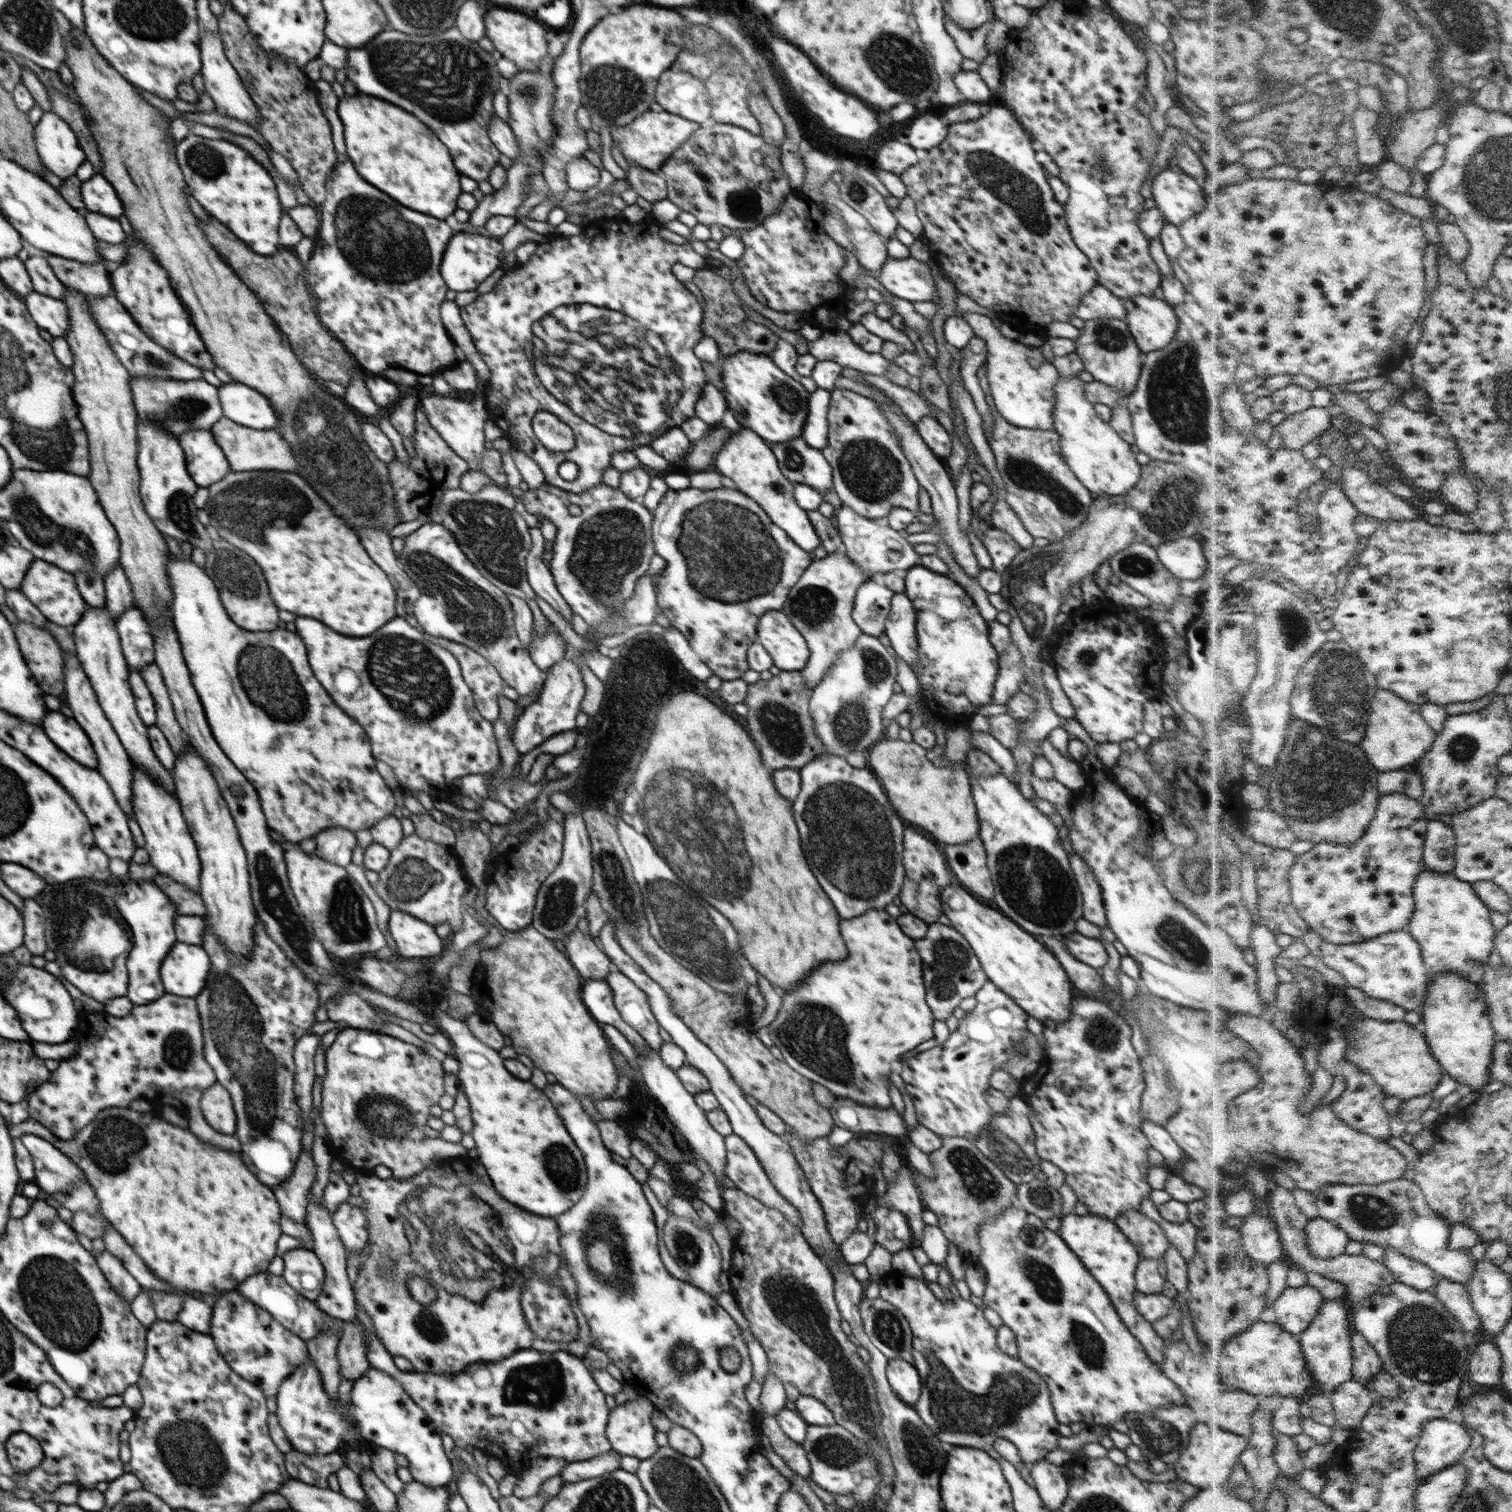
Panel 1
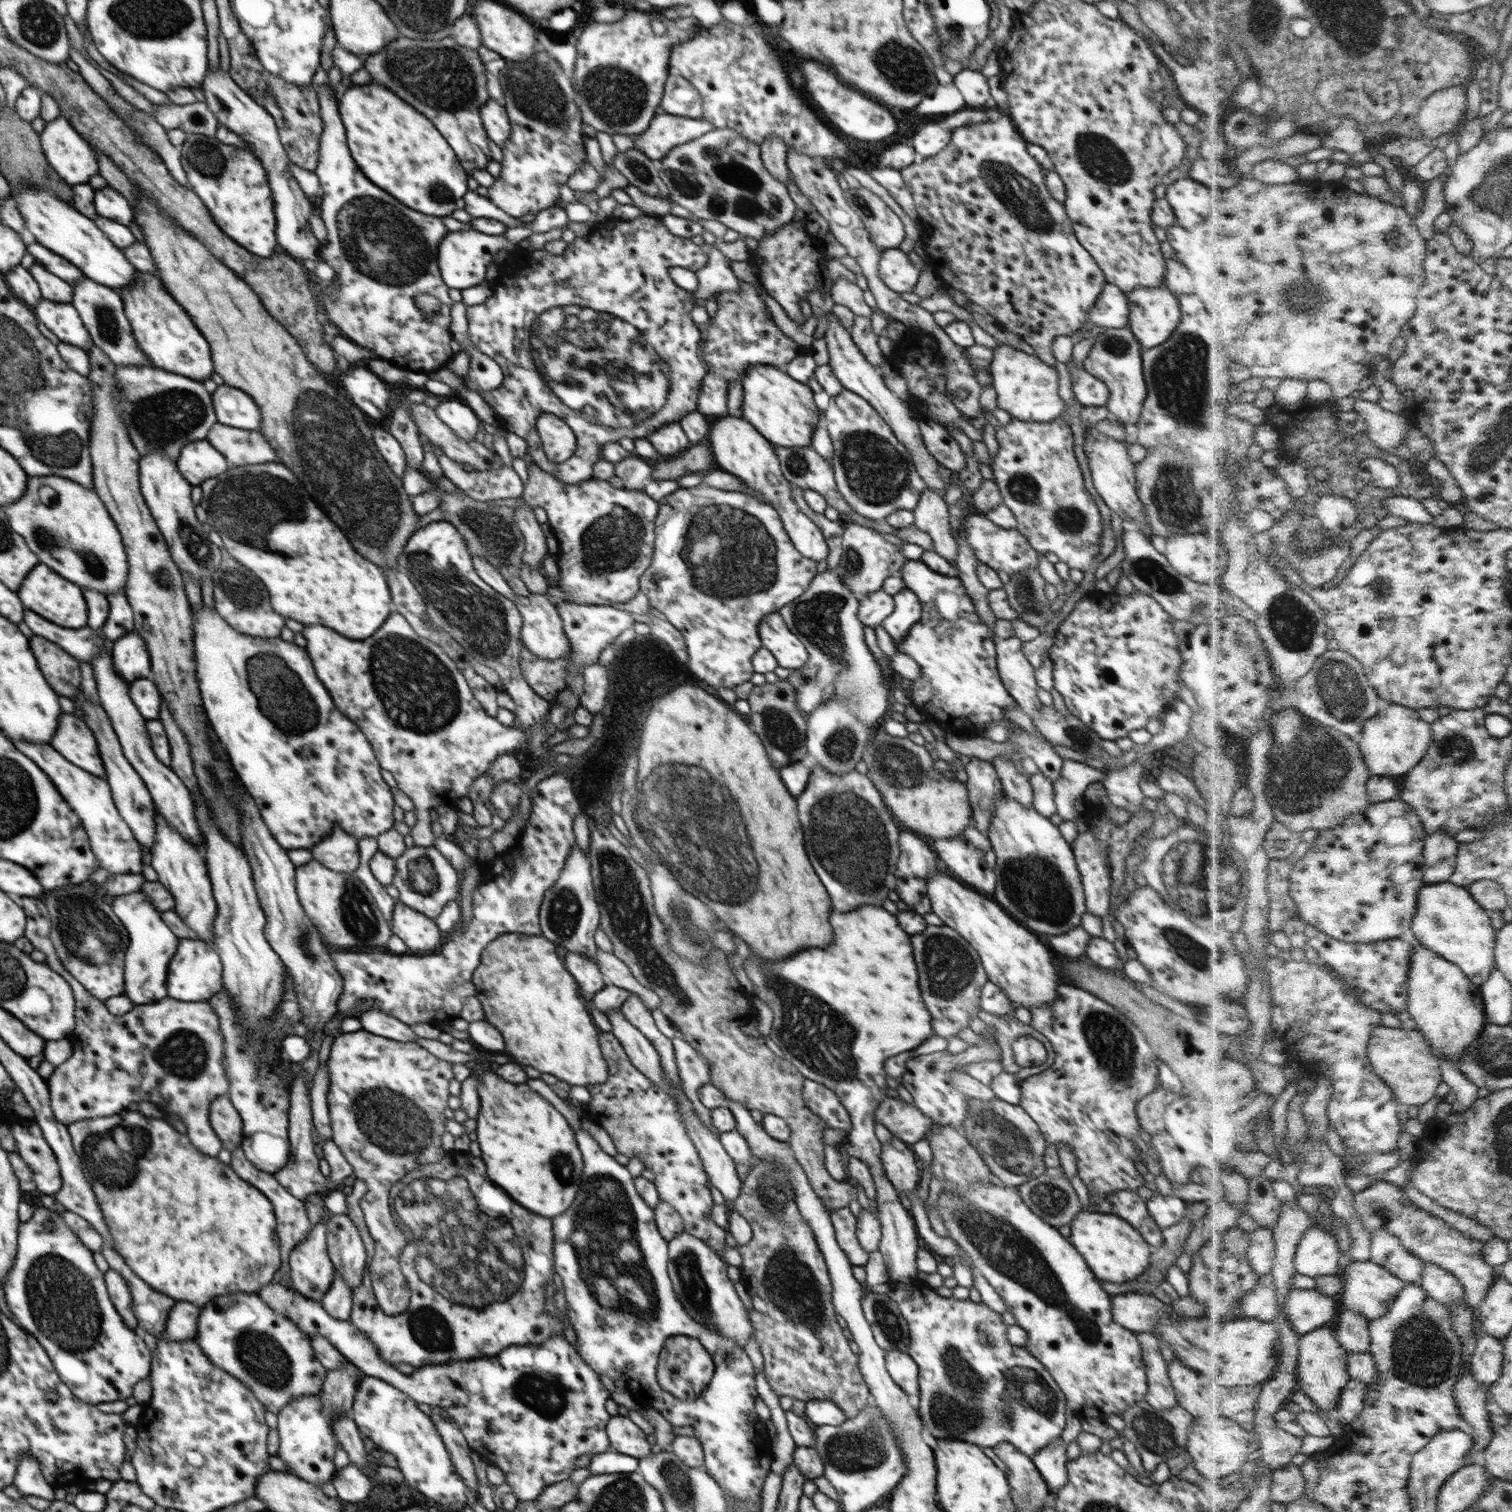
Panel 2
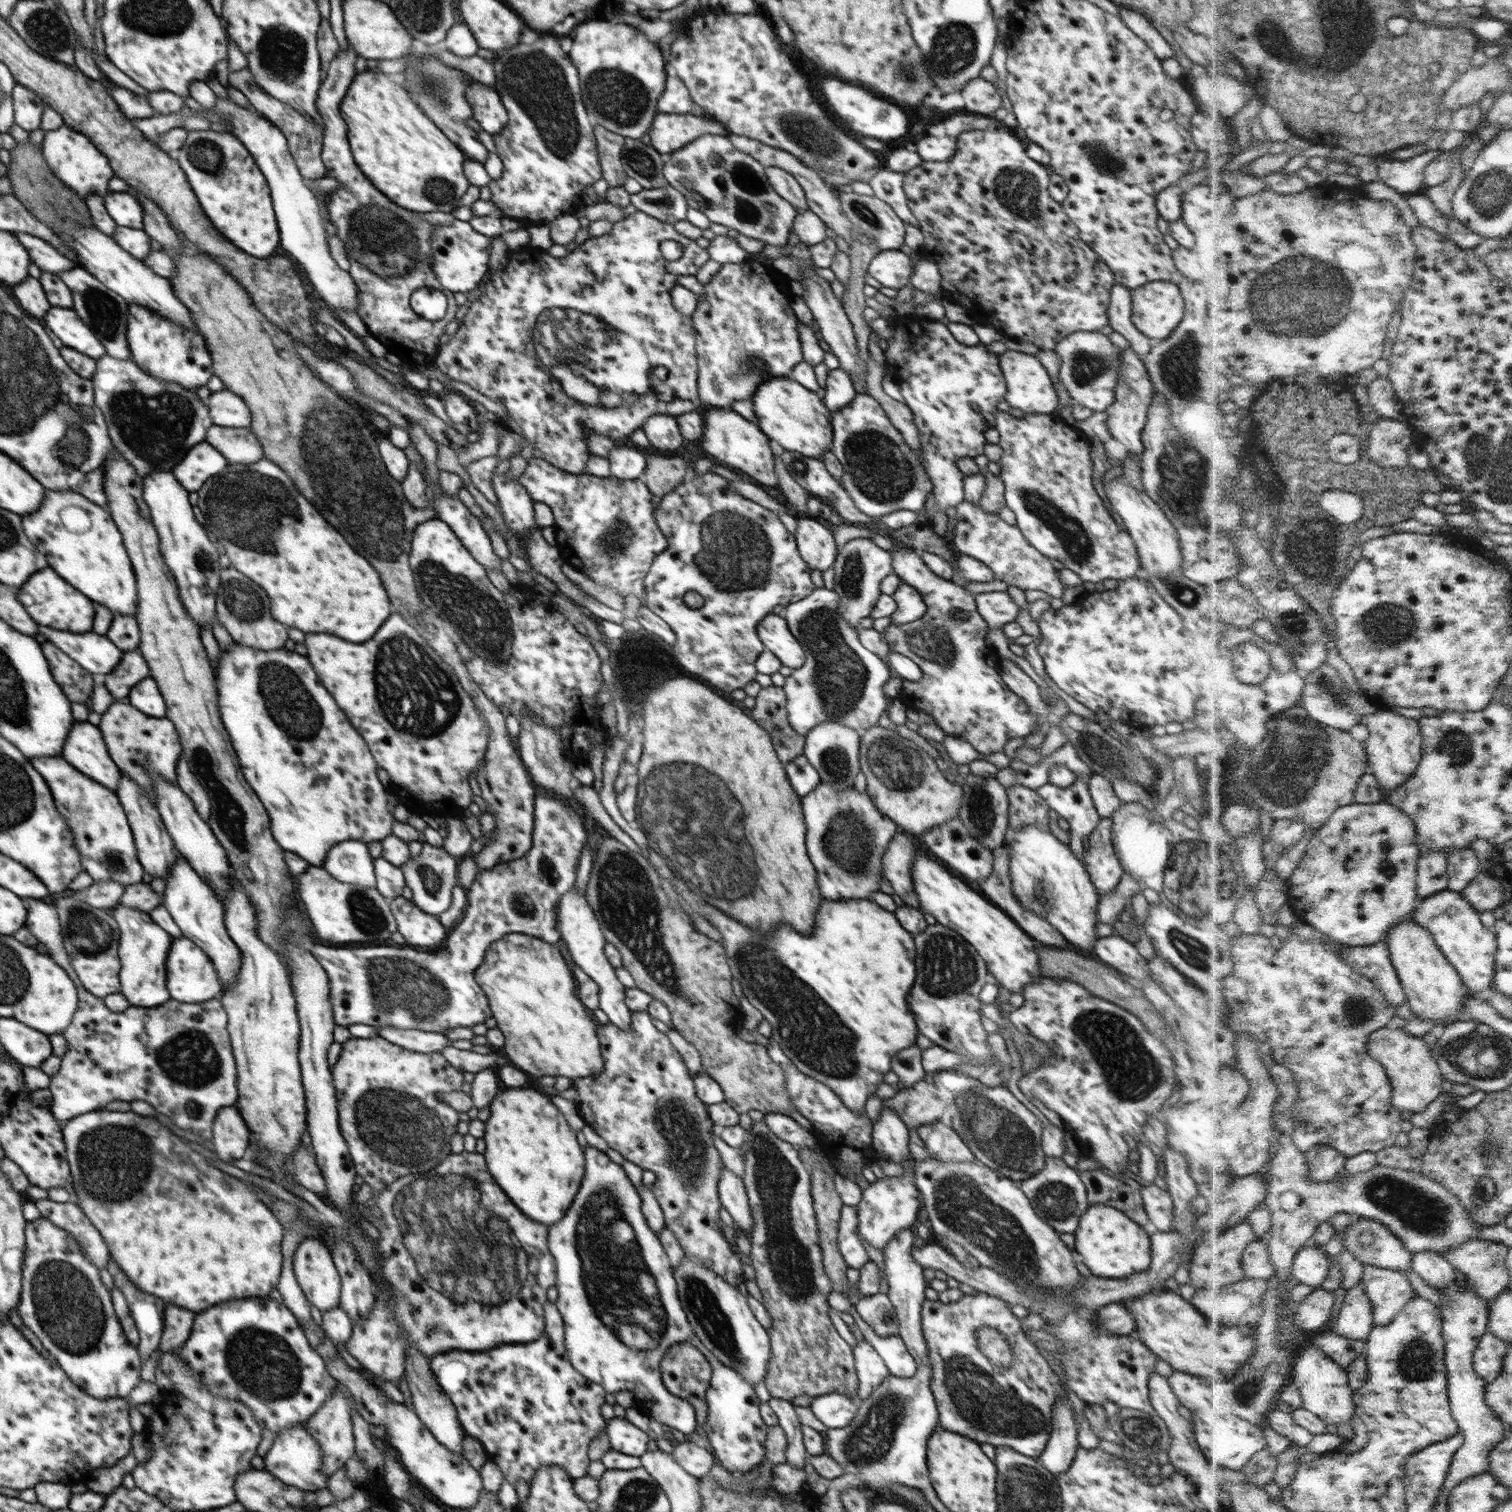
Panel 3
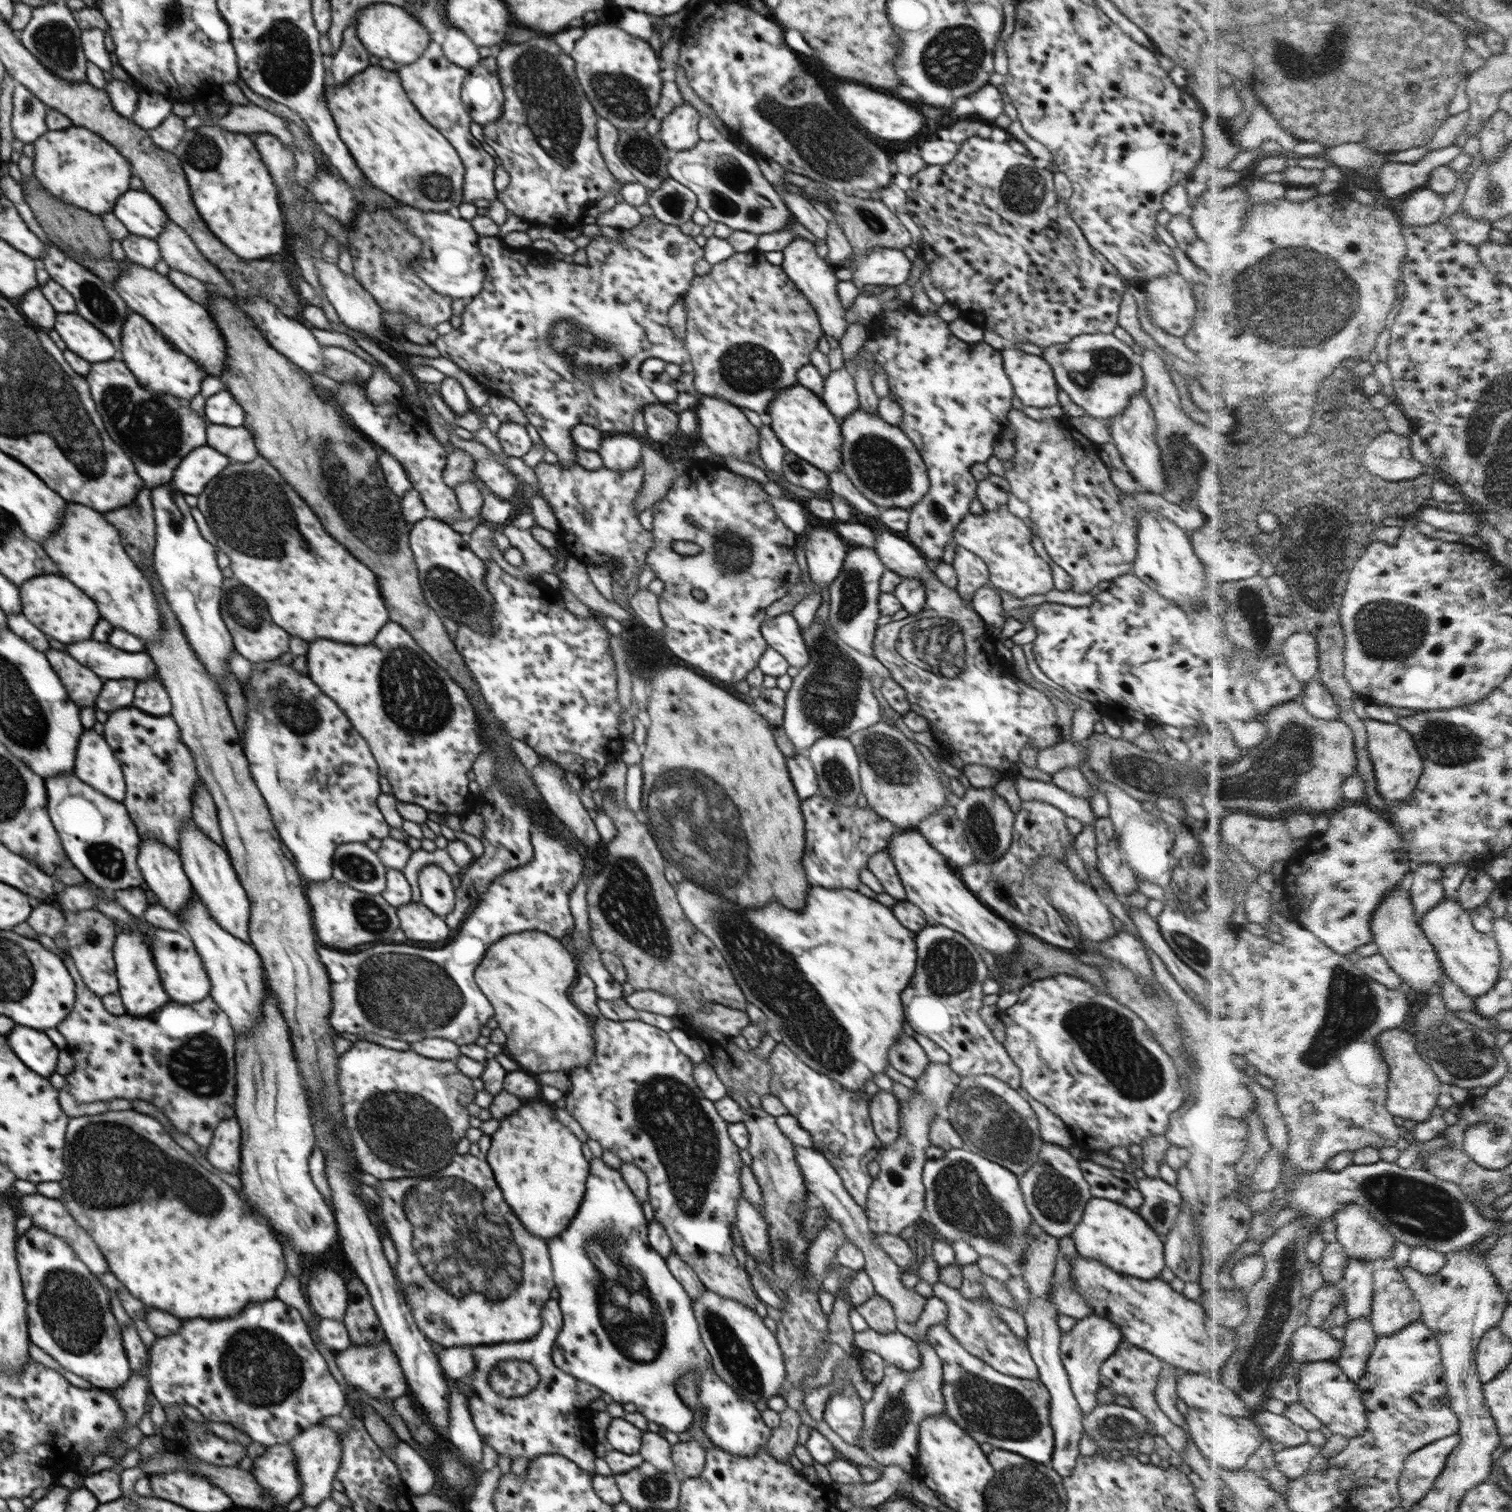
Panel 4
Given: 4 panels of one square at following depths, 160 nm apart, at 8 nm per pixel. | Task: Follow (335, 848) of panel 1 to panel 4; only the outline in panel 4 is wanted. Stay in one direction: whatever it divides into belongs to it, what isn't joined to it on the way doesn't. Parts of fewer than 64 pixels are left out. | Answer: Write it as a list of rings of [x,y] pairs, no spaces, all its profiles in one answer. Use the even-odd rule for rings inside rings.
[[[346,843],[335,850],[333,877],[354,890],[381,894],[387,883],[386,873],[387,868],[366,843]]]

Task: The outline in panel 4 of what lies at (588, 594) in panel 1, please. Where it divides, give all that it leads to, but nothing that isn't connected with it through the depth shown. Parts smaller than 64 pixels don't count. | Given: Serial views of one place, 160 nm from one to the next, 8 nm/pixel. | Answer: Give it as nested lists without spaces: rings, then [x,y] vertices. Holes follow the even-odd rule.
[[[542,460],[534,472],[544,494],[542,498],[559,522],[561,544],[569,556],[587,566],[606,566],[610,574],[619,573],[627,584],[638,576],[638,568],[647,566],[647,552],[655,543],[651,531],[644,530],[640,524],[634,505],[643,485],[644,470],[641,465],[626,472],[614,472],[605,467],[590,471],[577,463],[562,466]]]

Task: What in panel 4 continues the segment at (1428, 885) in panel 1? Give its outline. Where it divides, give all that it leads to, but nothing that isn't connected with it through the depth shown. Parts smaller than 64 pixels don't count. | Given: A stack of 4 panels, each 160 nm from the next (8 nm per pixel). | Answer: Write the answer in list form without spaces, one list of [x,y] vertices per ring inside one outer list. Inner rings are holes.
[[[1446,899],[1422,921],[1424,931],[1439,950],[1447,975],[1467,994],[1478,999],[1488,995],[1499,984],[1503,974],[1503,953],[1494,934],[1476,929],[1472,913],[1458,899]]]

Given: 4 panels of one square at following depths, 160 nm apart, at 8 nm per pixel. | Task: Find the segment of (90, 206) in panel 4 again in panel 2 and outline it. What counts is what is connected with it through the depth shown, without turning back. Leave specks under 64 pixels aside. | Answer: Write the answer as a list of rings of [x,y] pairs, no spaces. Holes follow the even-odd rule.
[[[56,117],[56,120],[47,122],[39,137],[49,165],[66,184],[72,186],[88,183],[92,176],[99,174],[99,158],[96,151],[83,139],[83,136],[80,136],[79,132],[76,132],[66,117]]]

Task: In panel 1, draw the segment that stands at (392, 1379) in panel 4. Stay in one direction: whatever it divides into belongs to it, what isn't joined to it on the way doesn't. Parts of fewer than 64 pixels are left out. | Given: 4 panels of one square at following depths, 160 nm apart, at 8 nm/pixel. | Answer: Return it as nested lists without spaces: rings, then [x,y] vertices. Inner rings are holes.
[[[466,1154],[461,1156],[461,1165],[461,1173],[454,1168],[444,1170],[436,1167],[424,1169],[405,1181],[393,1177],[382,1179],[373,1173],[358,1170],[356,1182],[360,1185],[360,1196],[366,1203],[361,1209],[366,1217],[370,1252],[353,1284],[353,1291],[361,1309],[372,1319],[377,1337],[393,1357],[402,1356],[410,1360],[414,1370],[441,1375],[456,1374],[480,1362],[498,1362],[520,1348],[534,1348],[540,1352],[563,1350],[584,1358],[593,1342],[590,1327],[576,1302],[576,1296],[572,1296],[570,1309],[576,1317],[580,1334],[576,1340],[567,1343],[540,1338],[529,1327],[521,1307],[521,1292],[528,1281],[523,1271],[535,1258],[549,1252],[558,1254],[561,1250],[556,1220],[534,1216],[518,1206],[504,1206],[508,1202],[494,1190],[482,1164],[474,1164],[474,1160]],[[386,1259],[393,1264],[393,1270],[383,1274],[381,1262]],[[415,1274],[424,1276],[436,1286],[435,1299],[429,1305],[420,1304],[408,1292],[407,1278]]]

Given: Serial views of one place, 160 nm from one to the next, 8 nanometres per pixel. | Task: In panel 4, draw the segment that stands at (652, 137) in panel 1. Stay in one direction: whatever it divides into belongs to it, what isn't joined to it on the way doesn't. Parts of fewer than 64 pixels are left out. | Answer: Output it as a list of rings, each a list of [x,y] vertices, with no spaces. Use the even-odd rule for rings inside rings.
[[[689,103],[682,104],[670,114],[661,115],[658,137],[672,152],[694,148],[701,141],[698,135],[700,116]]]

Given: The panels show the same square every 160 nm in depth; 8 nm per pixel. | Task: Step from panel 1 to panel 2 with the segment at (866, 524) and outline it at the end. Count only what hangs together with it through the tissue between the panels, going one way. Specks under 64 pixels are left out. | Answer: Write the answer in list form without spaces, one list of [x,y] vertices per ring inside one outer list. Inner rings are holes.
[[[844,520],[843,526],[843,553],[835,572],[840,581],[844,582],[844,587],[852,592],[858,601],[868,596],[868,593],[881,590],[889,577],[901,577],[902,567],[908,558],[899,551],[898,546],[886,541],[876,530],[852,524],[851,520]]]

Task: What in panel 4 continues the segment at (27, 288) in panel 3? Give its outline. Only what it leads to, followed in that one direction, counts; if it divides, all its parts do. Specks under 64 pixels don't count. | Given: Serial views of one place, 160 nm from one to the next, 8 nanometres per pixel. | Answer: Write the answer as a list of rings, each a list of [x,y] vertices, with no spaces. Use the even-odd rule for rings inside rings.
[[[40,286],[29,290],[20,301],[19,310],[24,312],[23,316],[29,323],[34,322],[48,332],[54,328],[57,312],[46,300]]]

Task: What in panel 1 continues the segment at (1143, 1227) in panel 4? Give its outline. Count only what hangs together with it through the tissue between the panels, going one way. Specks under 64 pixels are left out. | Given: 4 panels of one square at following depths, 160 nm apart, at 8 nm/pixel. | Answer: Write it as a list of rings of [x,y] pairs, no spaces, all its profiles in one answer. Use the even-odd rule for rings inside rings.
[[[1072,1213],[1060,1219],[1062,1224],[1058,1234],[1064,1239],[1067,1246],[1078,1255],[1078,1258],[1084,1263],[1090,1274],[1108,1293],[1123,1323],[1142,1343],[1143,1349],[1147,1352],[1151,1361],[1162,1369],[1161,1364],[1164,1360],[1166,1339],[1163,1339],[1153,1329],[1152,1323],[1148,1322],[1132,1304],[1136,1292],[1135,1272],[1137,1264],[1141,1260],[1138,1249],[1121,1231],[1117,1222],[1096,1215],[1081,1216]]]

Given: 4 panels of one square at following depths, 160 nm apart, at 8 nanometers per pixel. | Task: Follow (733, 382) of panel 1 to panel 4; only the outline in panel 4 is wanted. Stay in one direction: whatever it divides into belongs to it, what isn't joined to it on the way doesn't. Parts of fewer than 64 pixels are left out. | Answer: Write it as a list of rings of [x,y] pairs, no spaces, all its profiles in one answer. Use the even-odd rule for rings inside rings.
[[[796,384],[781,390],[769,404],[766,413],[772,419],[769,425],[776,433],[776,438],[787,451],[796,454],[826,474],[841,469],[843,442],[841,423],[828,410],[820,395]]]

